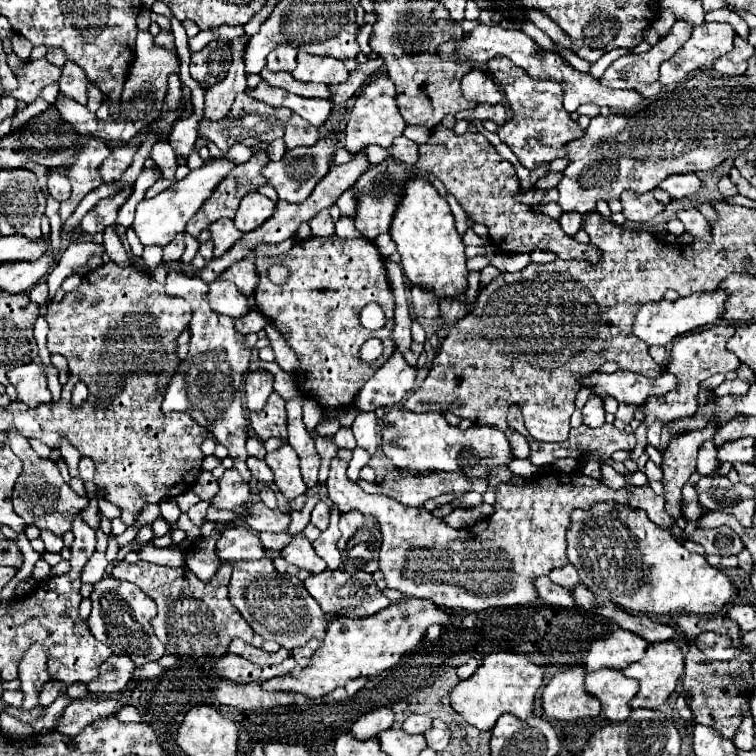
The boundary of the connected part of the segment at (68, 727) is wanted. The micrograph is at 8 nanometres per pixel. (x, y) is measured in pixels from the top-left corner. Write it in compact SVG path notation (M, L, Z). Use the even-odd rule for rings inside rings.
M73 699L57 719L57 733L77 735L91 721L107 719L119 709L119 703L113 699Z

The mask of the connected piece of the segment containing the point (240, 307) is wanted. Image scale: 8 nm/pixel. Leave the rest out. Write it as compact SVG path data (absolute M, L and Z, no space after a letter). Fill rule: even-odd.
M217 279L207 295L211 307L223 315L229 317L245 317L249 313L249 305L247 305L247 297L229 281Z

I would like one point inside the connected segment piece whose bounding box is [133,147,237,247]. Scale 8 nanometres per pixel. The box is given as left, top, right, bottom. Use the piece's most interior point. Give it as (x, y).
(158, 220)

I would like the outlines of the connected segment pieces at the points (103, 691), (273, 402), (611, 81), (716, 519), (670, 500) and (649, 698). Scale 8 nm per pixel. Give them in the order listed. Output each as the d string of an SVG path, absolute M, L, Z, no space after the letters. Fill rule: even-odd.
M111 655L101 667L99 675L89 681L89 691L93 695L109 695L123 691L123 687L129 683L131 673L135 665L129 659L129 655Z
M271 393L263 411L253 411L249 419L261 441L267 441L269 437L285 439L285 427L287 427L285 399L281 399L277 393Z
M677 21L669 35L653 45L651 51L639 55L625 55L613 61L601 77L603 85L613 89L635 89L639 83L655 83L659 77L659 65L675 55L679 47L691 37L693 25Z
M705 511L705 515L697 521L699 527L705 527L705 529L713 529L713 527L721 527L721 525L727 525L731 529L735 529L737 533L743 533L743 527L741 523L729 515L729 513L721 513L721 511Z
M705 427L703 431L689 431L685 435L675 437L667 451L663 453L663 489L665 489L665 509L673 519L681 517L681 489L687 479L695 473L695 459L699 445L707 439L713 439L715 427Z
M665 641L665 643L653 643L647 647L645 651L645 657L633 665L629 665L623 675L625 677L631 677L631 679L637 679L639 681L639 691L637 695L631 699L631 707L633 709L639 709L639 707L647 707L647 709L657 709L659 705L663 705L669 695L675 691L675 685L685 669L685 663L683 663L683 651L681 647L675 643L675 641Z

